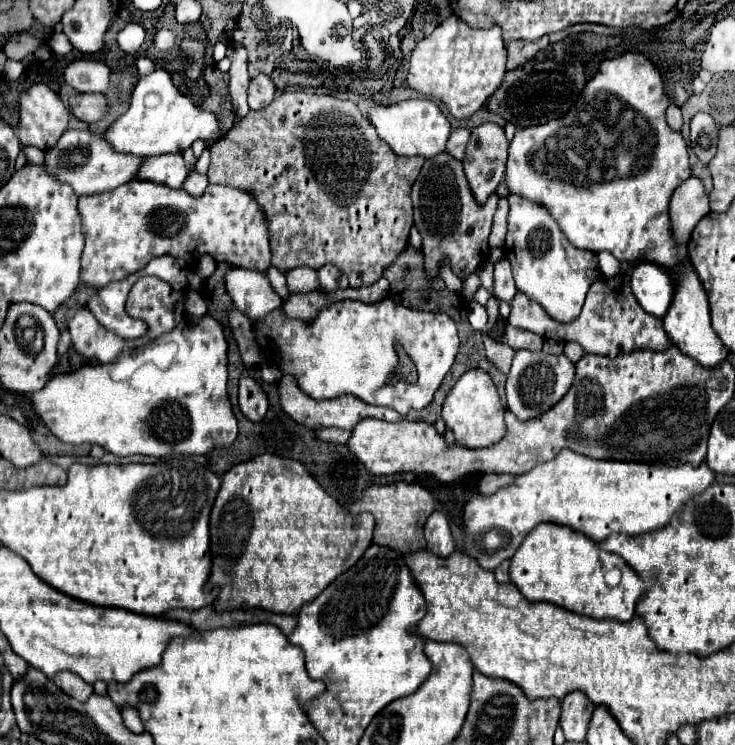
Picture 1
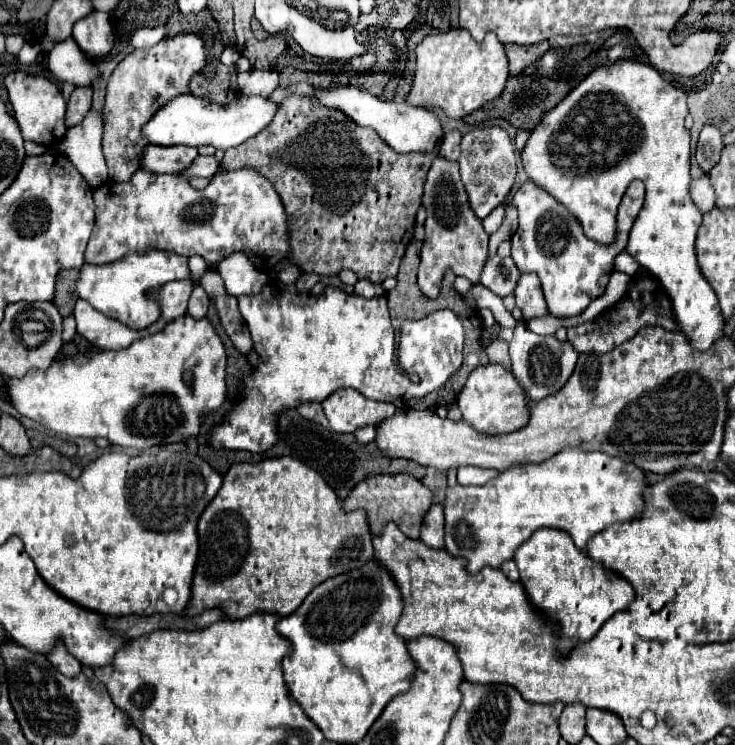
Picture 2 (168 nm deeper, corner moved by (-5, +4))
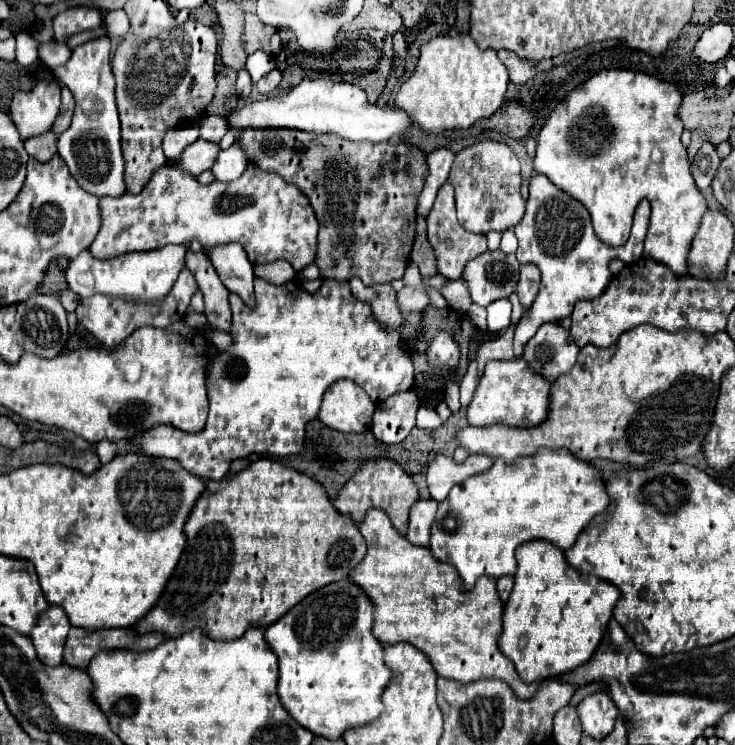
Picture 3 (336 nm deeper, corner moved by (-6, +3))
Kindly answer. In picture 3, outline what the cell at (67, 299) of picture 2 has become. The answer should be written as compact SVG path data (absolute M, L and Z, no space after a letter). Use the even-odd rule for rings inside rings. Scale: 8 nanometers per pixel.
M65 257L55 259L49 265L49 271L47 271L45 279L43 279L43 287L39 289L39 293L61 297L61 293L67 289L67 283L65 283L65 271L67 271L67 267L69 267L69 261Z

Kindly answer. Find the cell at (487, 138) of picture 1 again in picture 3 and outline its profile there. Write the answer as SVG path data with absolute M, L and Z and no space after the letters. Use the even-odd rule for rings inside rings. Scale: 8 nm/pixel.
M483 139L475 145L461 149L455 155L449 181L455 187L459 223L471 233L485 235L491 229L507 231L515 227L523 217L525 203L519 193L521 187L519 159L513 153L513 149L501 141Z

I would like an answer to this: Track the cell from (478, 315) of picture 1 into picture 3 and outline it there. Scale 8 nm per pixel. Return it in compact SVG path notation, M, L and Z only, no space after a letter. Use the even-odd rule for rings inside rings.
M499 299L487 305L487 331L499 333L511 323L511 303L509 299Z

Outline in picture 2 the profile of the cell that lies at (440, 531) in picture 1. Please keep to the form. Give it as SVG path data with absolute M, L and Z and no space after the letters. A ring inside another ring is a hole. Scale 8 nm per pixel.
M432 504L428 512L424 514L422 528L420 528L420 540L430 548L444 548L442 544L442 524L444 524L444 512L440 504Z

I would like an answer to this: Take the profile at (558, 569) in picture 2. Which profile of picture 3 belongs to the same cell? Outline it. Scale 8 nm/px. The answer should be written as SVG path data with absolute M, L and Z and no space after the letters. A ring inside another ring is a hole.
M535 539L523 543L515 557L515 587L505 603L499 649L515 663L523 681L539 681L549 675L573 671L587 663L599 647L605 627L613 617L619 589L591 573L571 569L563 557L563 549L555 549L551 541ZM523 633L529 641L525 649L519 649L517 641Z

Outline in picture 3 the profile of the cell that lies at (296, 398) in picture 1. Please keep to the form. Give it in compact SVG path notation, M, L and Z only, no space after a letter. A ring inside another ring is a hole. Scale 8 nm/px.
M341 379L325 391L319 419L341 433L365 433L371 427L375 403L353 381Z

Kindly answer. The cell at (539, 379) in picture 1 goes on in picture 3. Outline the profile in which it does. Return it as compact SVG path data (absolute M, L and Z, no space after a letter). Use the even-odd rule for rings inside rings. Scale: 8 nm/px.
M543 323L525 343L523 359L527 365L553 383L559 375L569 373L577 361L579 347L571 341L569 331L557 323Z

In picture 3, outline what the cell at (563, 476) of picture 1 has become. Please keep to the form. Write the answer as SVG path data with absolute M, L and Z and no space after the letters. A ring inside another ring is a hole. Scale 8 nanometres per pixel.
M539 449L539 451L535 451L531 457L519 457L519 459L515 459L511 465L505 465L503 461L495 461L489 471L485 471L485 473L481 473L481 475L475 475L475 477L469 477L467 481L455 485L455 487L449 491L447 499L443 499L443 501L439 503L439 511L437 511L435 523L433 523L433 527L431 527L431 545L429 545L429 549L431 549L431 553L433 553L439 561L445 561L445 563L455 565L455 569L459 571L459 575L461 575L461 579L463 579L463 583L465 583L465 587L467 587L467 589L473 589L475 583L477 583L477 579L479 579L481 575L487 575L487 577L493 577L493 579L499 579L501 575L513 575L513 573L515 573L515 549L517 549L521 543L525 543L525 541L531 541L531 539L547 539L547 541L555 543L555 545L561 547L561 549L569 549L571 545L575 545L575 541L577 541L579 533L583 531L583 527L585 527L595 515L603 513L603 511L609 507L609 503L611 503L611 501L609 501L609 493L607 493L607 487L605 487L605 479L603 479L603 475L601 475L601 471L599 471L597 467L593 467L591 463L587 463L587 461L583 461L583 459L579 459L579 457L575 457L569 449Z

